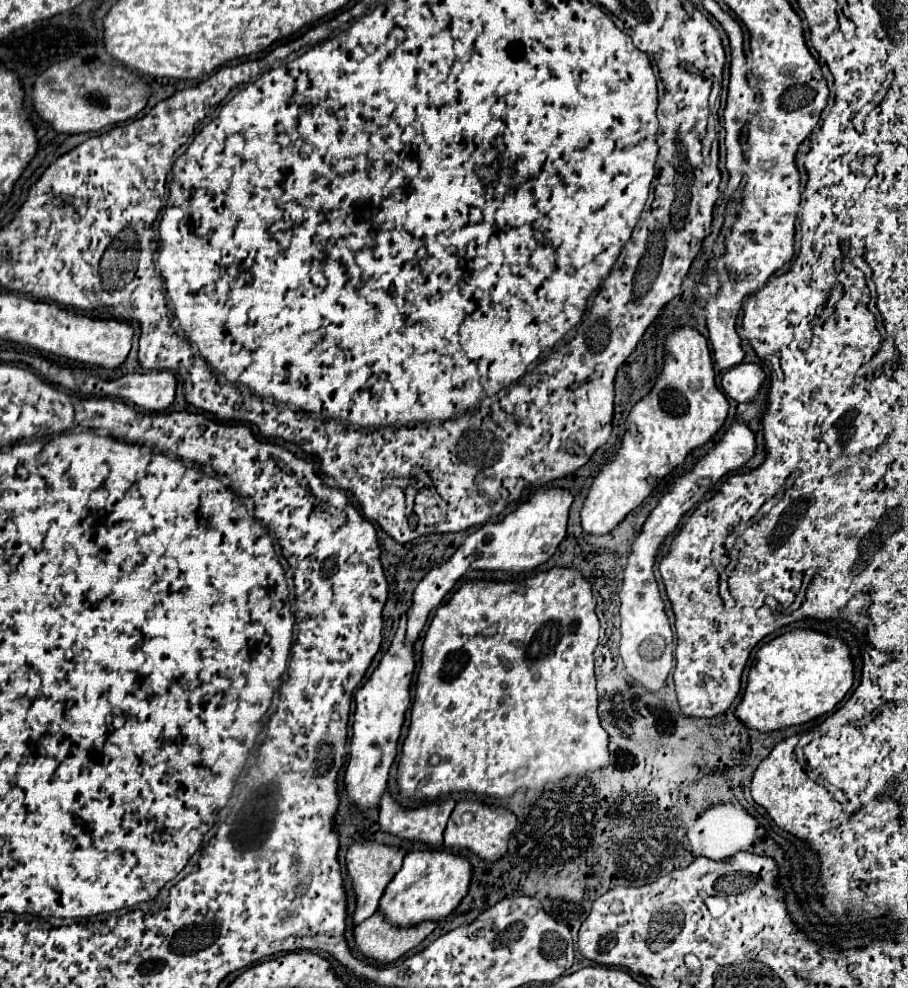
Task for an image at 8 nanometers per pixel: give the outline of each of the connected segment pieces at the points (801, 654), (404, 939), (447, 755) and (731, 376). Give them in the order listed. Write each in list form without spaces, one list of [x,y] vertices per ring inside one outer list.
[[[790,630],[756,652],[756,662],[748,672],[748,686],[744,690],[742,702],[736,706],[734,716],[750,730],[774,732],[790,726],[806,724],[826,712],[830,712],[850,690],[854,676],[854,664],[850,658],[850,648],[832,636],[814,632],[814,630]]]
[[[376,912],[372,918],[366,918],[354,928],[354,938],[358,950],[364,956],[378,962],[394,962],[418,946],[436,926],[438,922],[426,920],[418,926],[398,928],[390,924],[380,912]]]
[[[550,568],[546,572],[528,574],[520,583],[498,582],[492,579],[468,580],[452,594],[448,604],[436,610],[434,620],[424,638],[422,666],[418,672],[416,698],[412,704],[410,730],[402,746],[400,766],[398,766],[398,786],[402,796],[408,798],[440,798],[452,792],[472,792],[490,798],[508,798],[520,788],[538,788],[546,782],[564,778],[566,774],[600,770],[608,764],[608,734],[600,726],[596,706],[596,678],[594,678],[594,648],[598,646],[598,616],[596,598],[592,594],[592,584],[576,568]]]
[[[738,364],[724,372],[722,390],[736,402],[752,400],[766,382],[766,374],[758,364]]]

